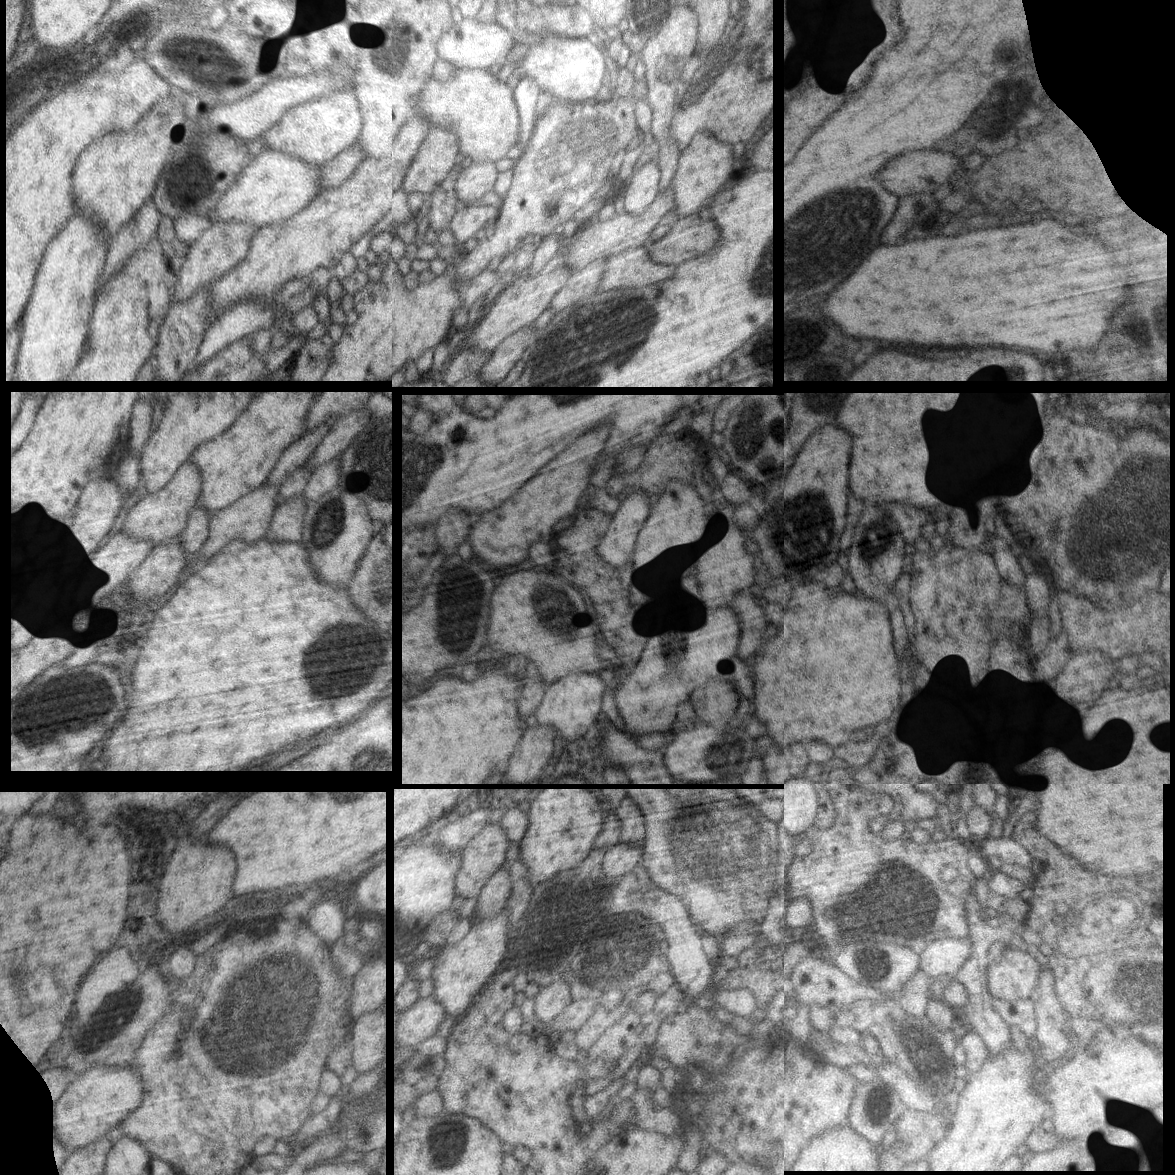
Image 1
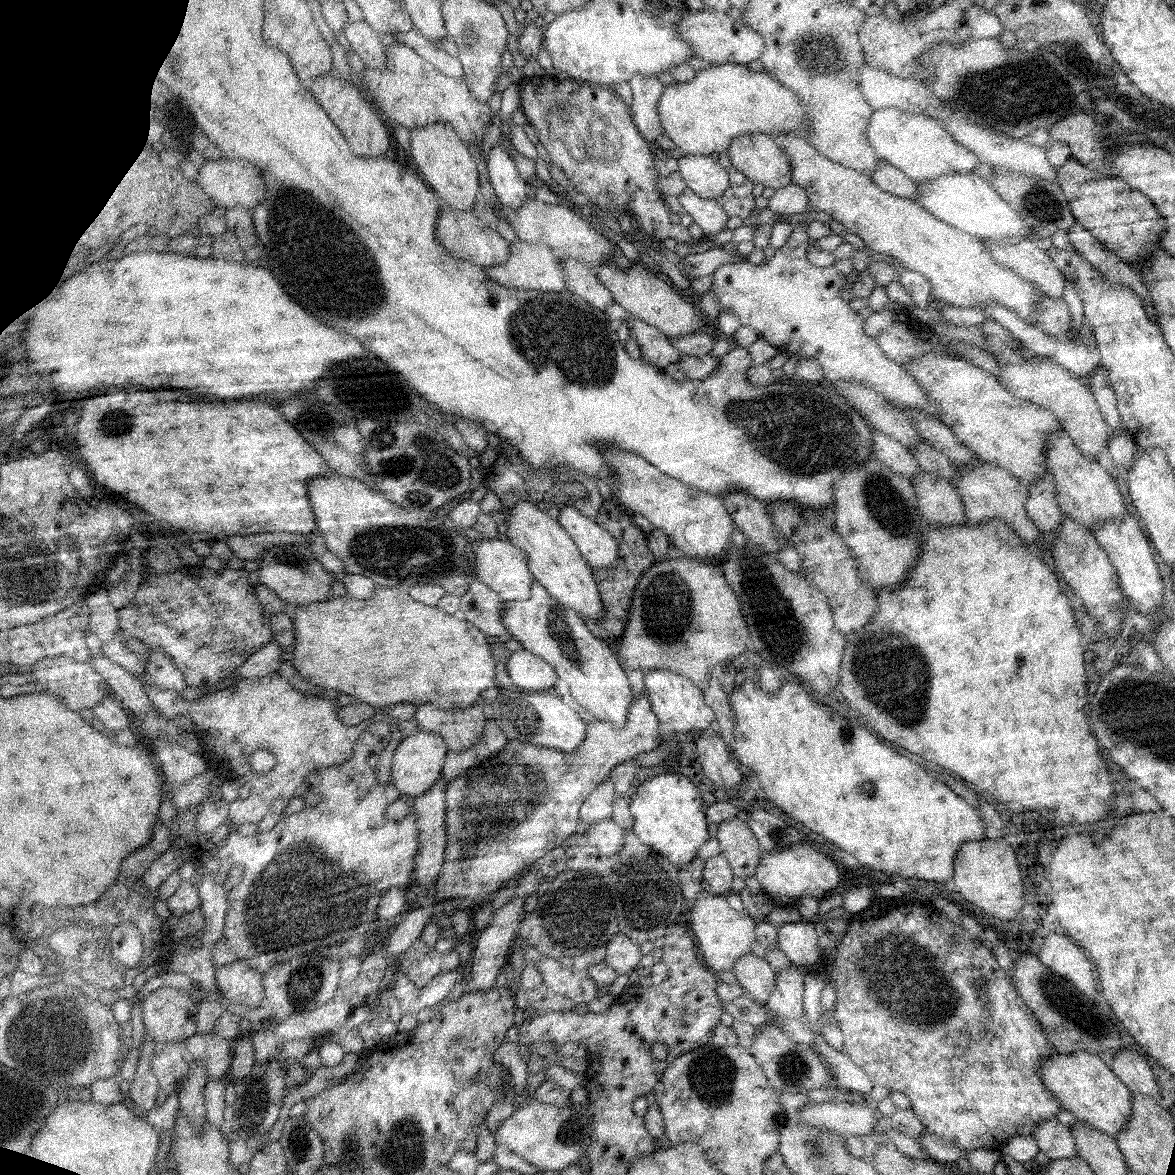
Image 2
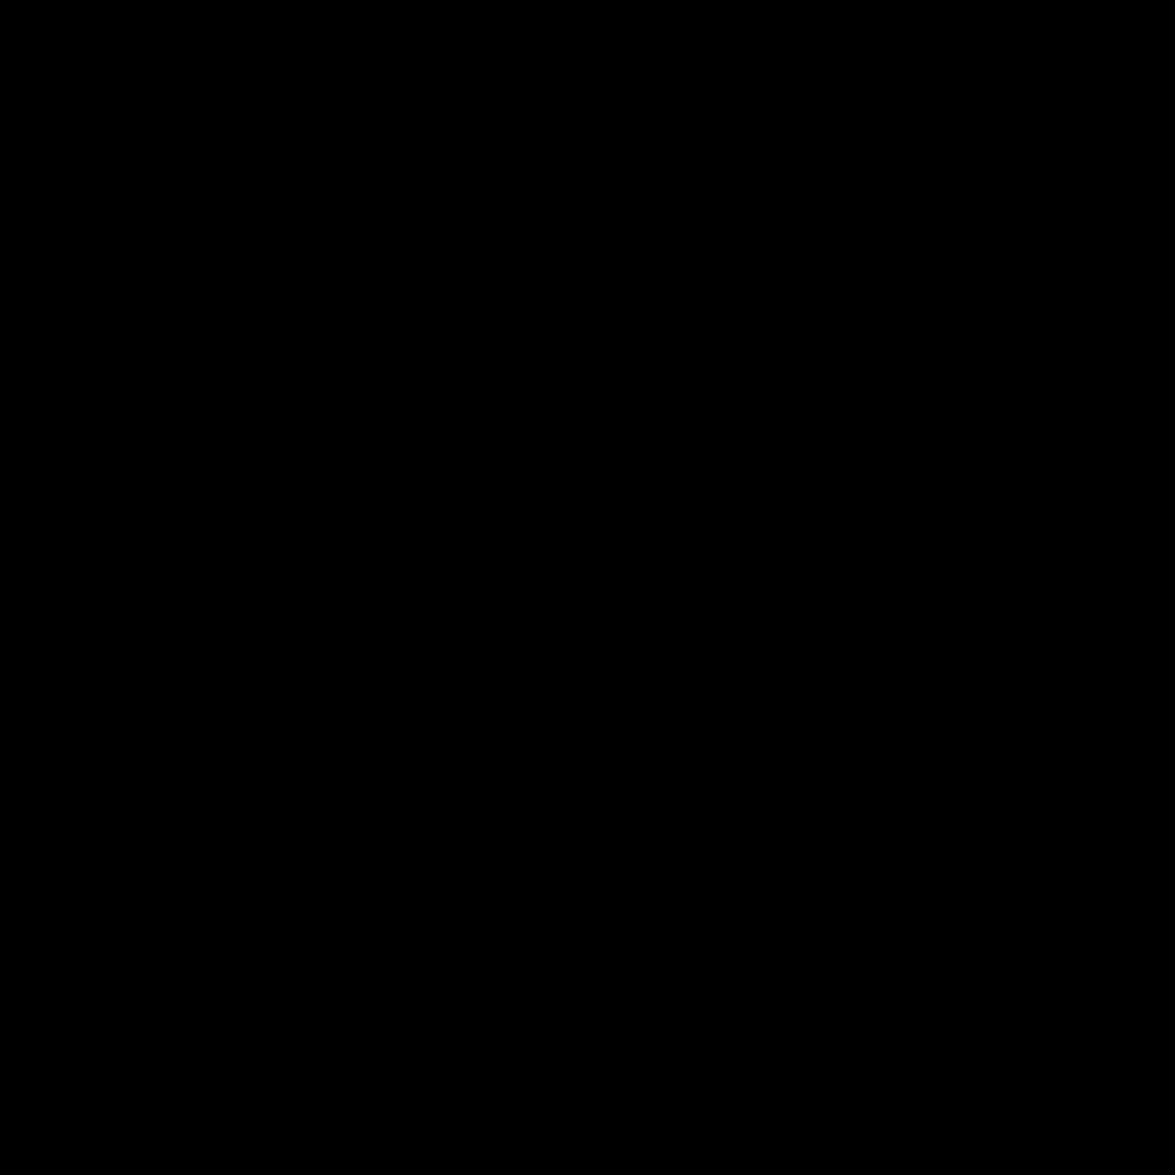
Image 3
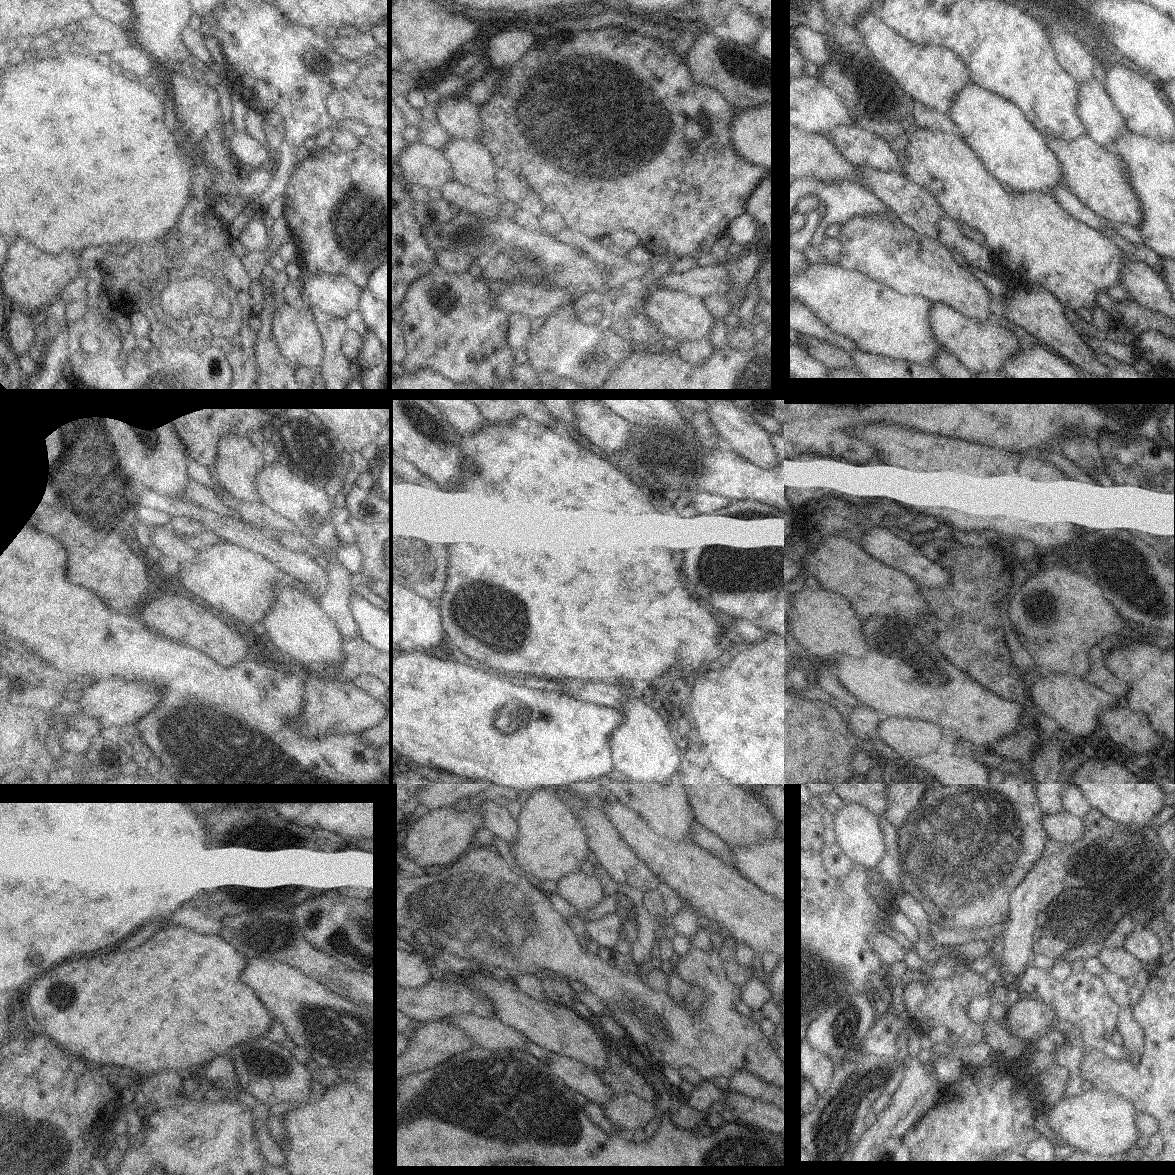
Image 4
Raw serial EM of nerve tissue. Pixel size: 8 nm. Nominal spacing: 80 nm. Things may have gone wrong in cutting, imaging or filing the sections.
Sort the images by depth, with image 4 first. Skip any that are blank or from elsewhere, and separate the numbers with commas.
4, 1, 2

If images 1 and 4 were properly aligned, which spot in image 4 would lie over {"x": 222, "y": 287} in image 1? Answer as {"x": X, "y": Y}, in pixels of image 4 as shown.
{"x": 874, "y": 181}

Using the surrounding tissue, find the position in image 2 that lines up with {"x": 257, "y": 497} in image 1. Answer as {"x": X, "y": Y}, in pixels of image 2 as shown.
{"x": 963, "y": 459}

